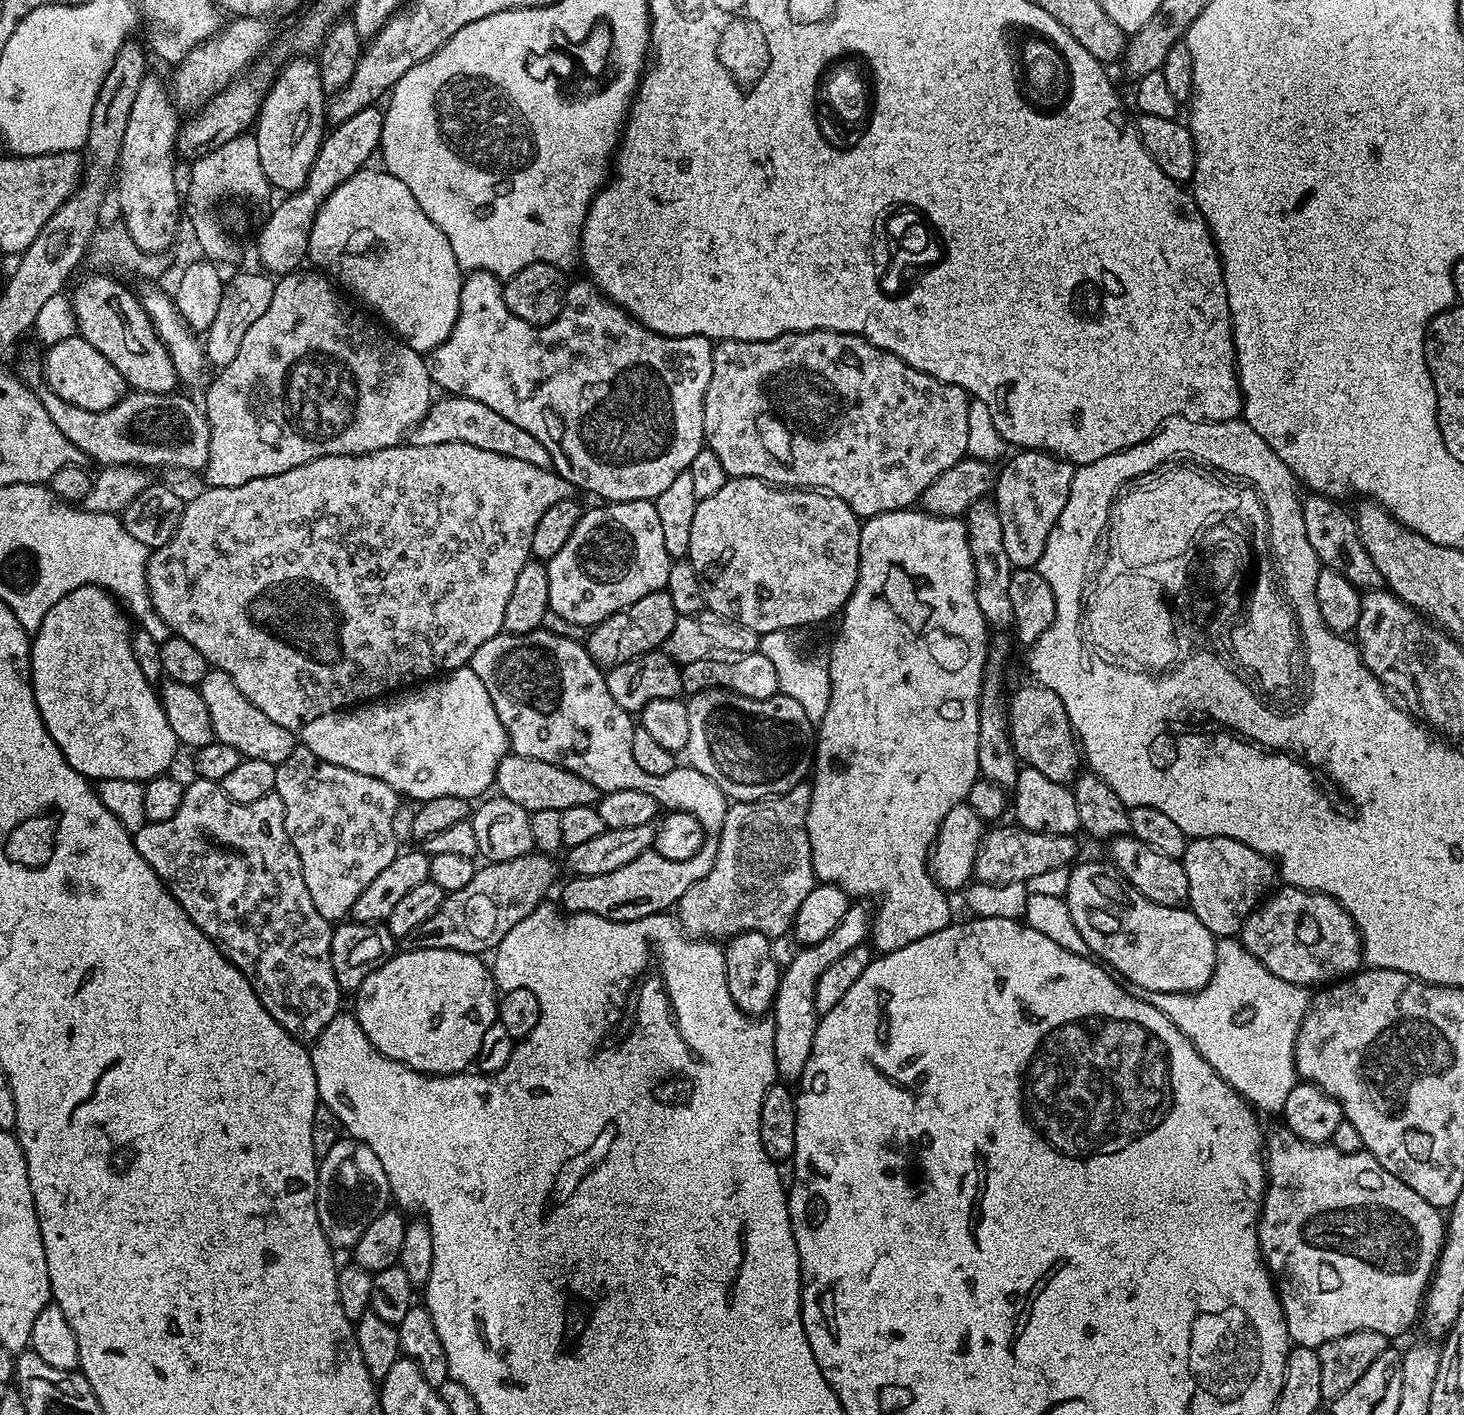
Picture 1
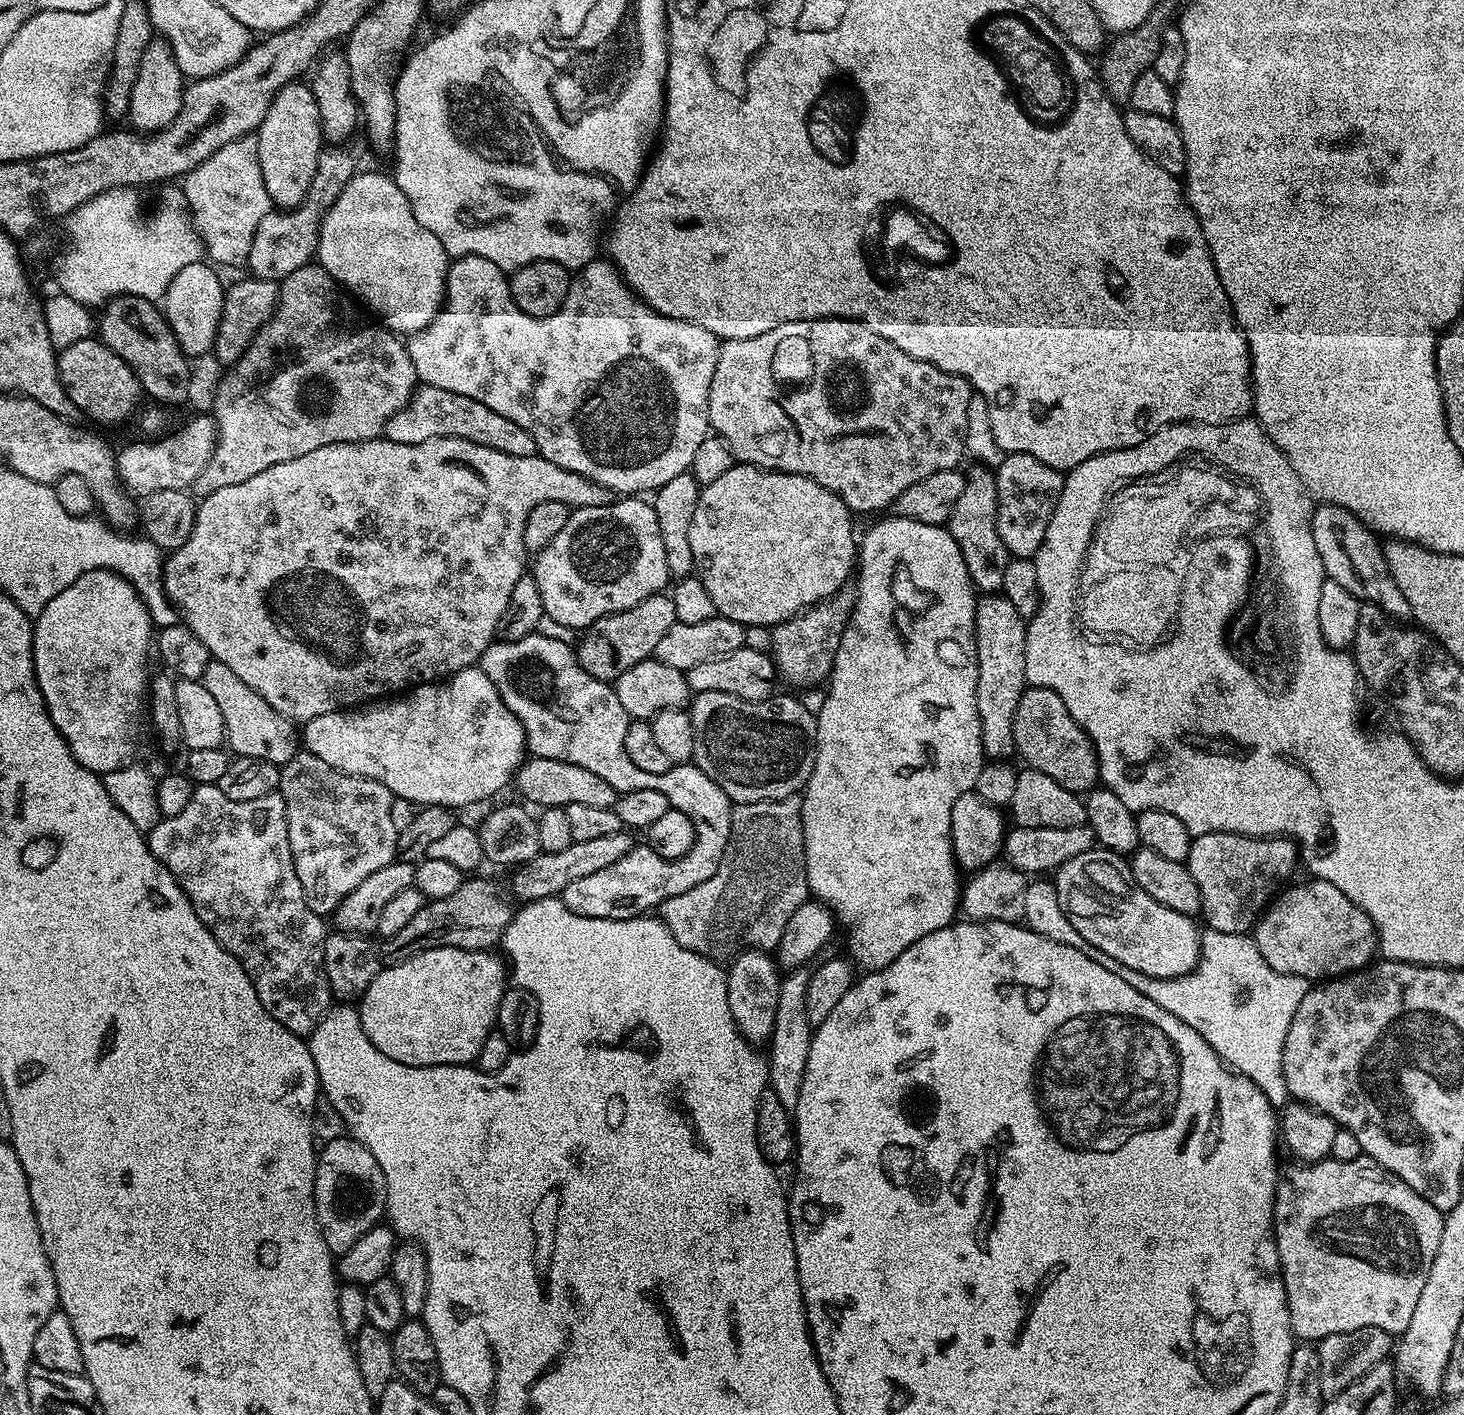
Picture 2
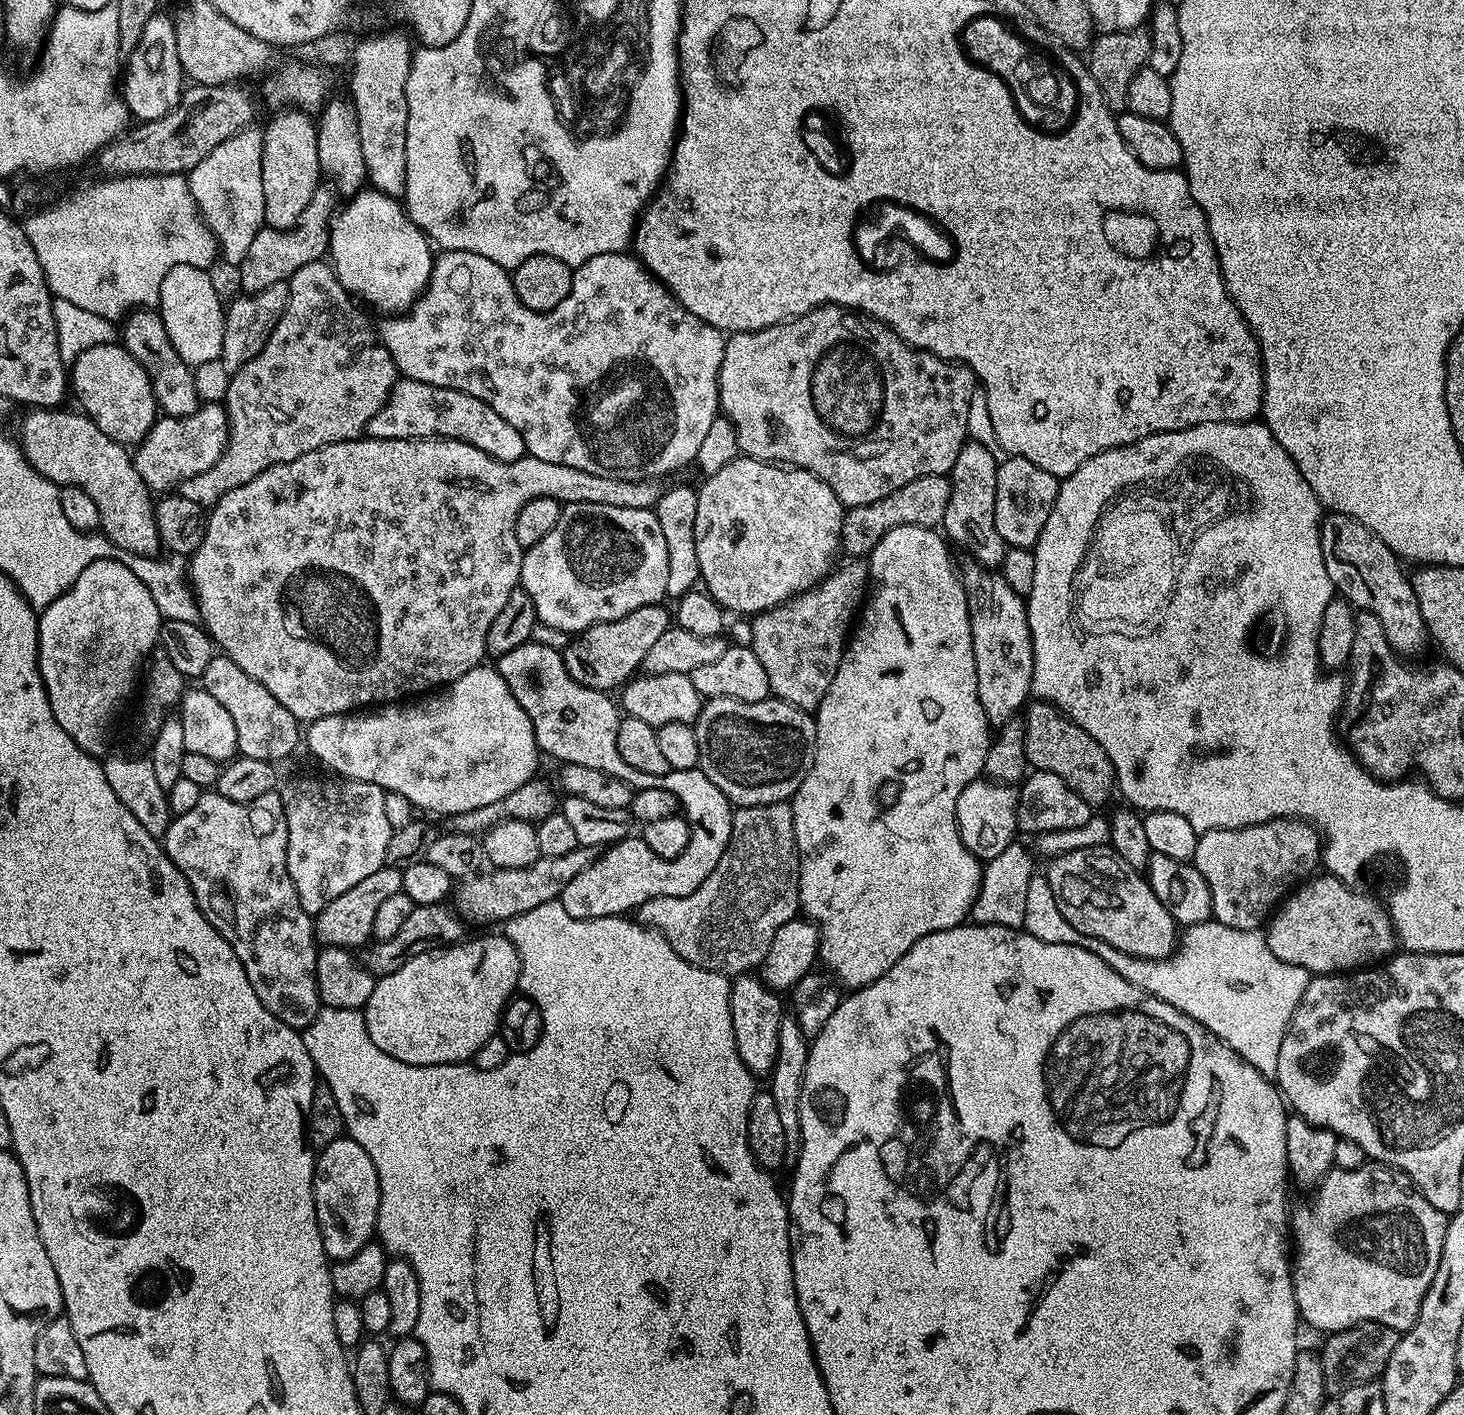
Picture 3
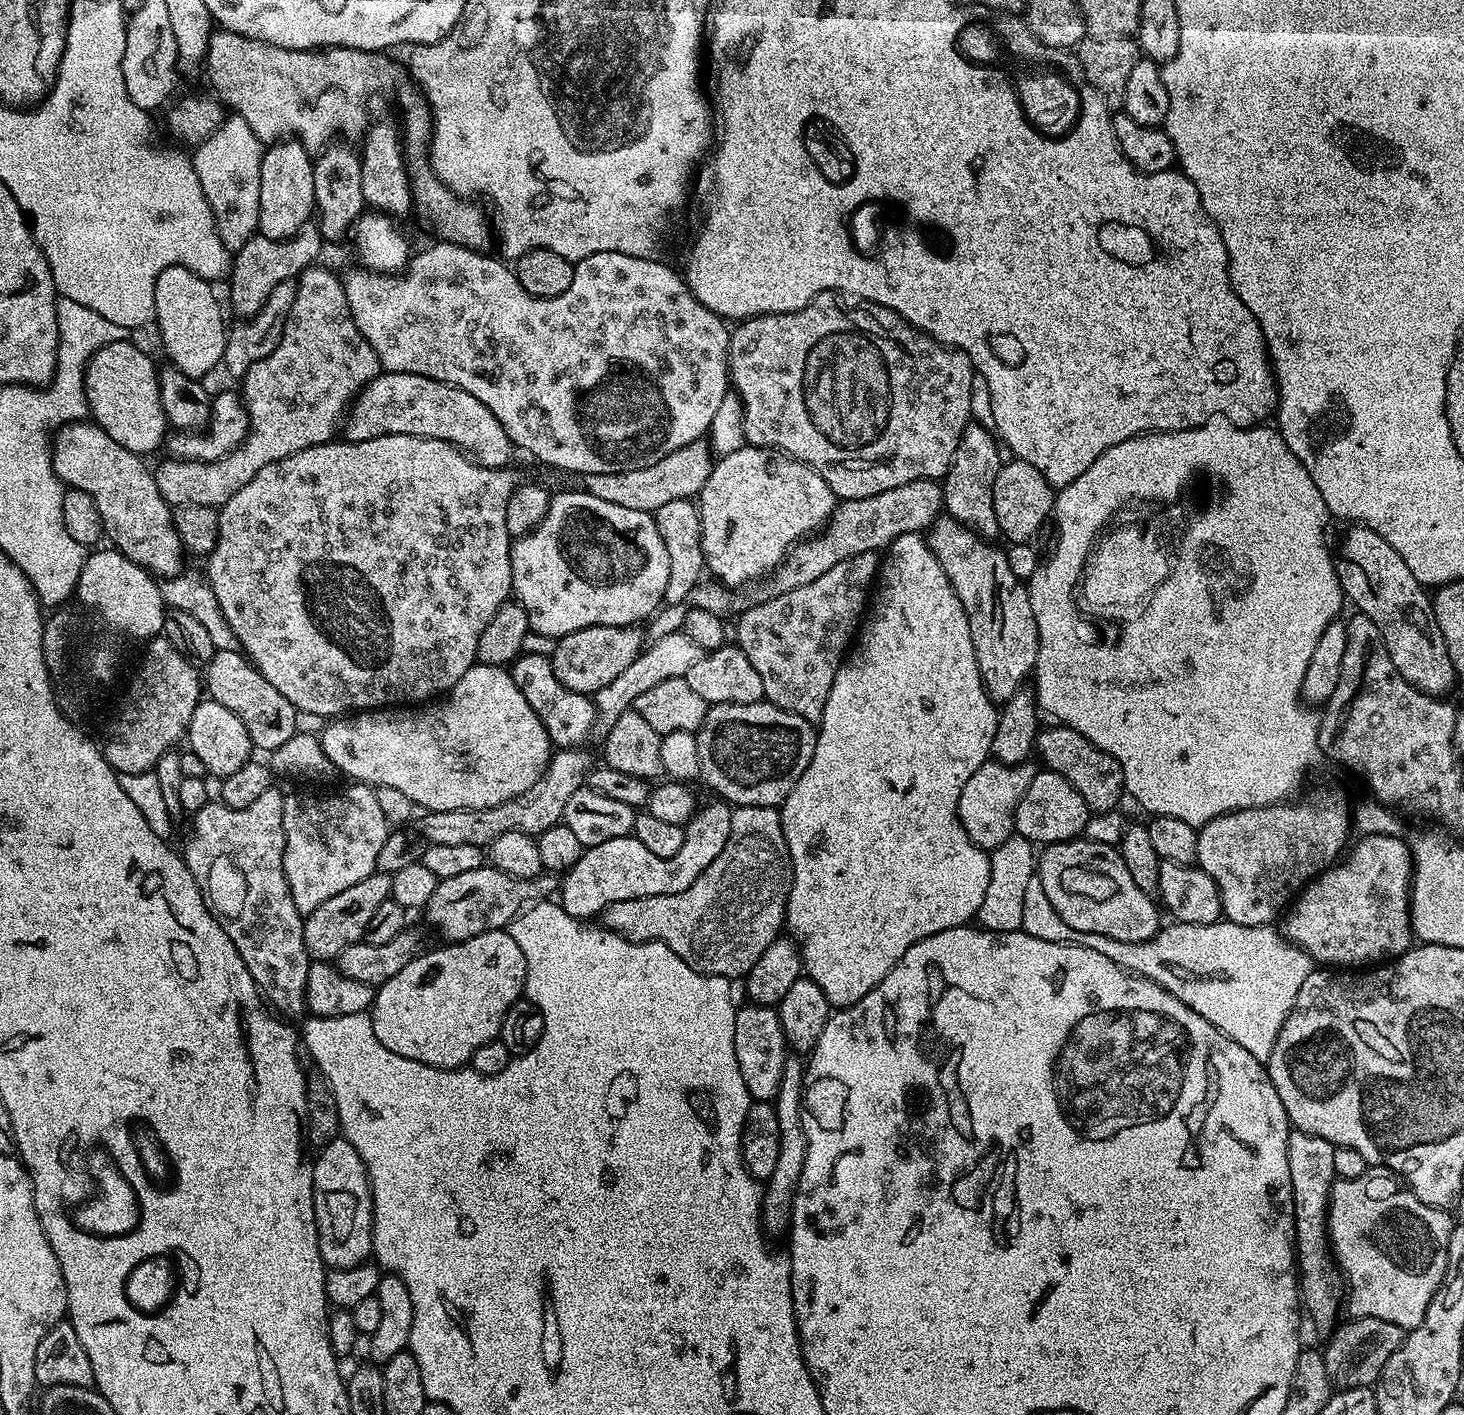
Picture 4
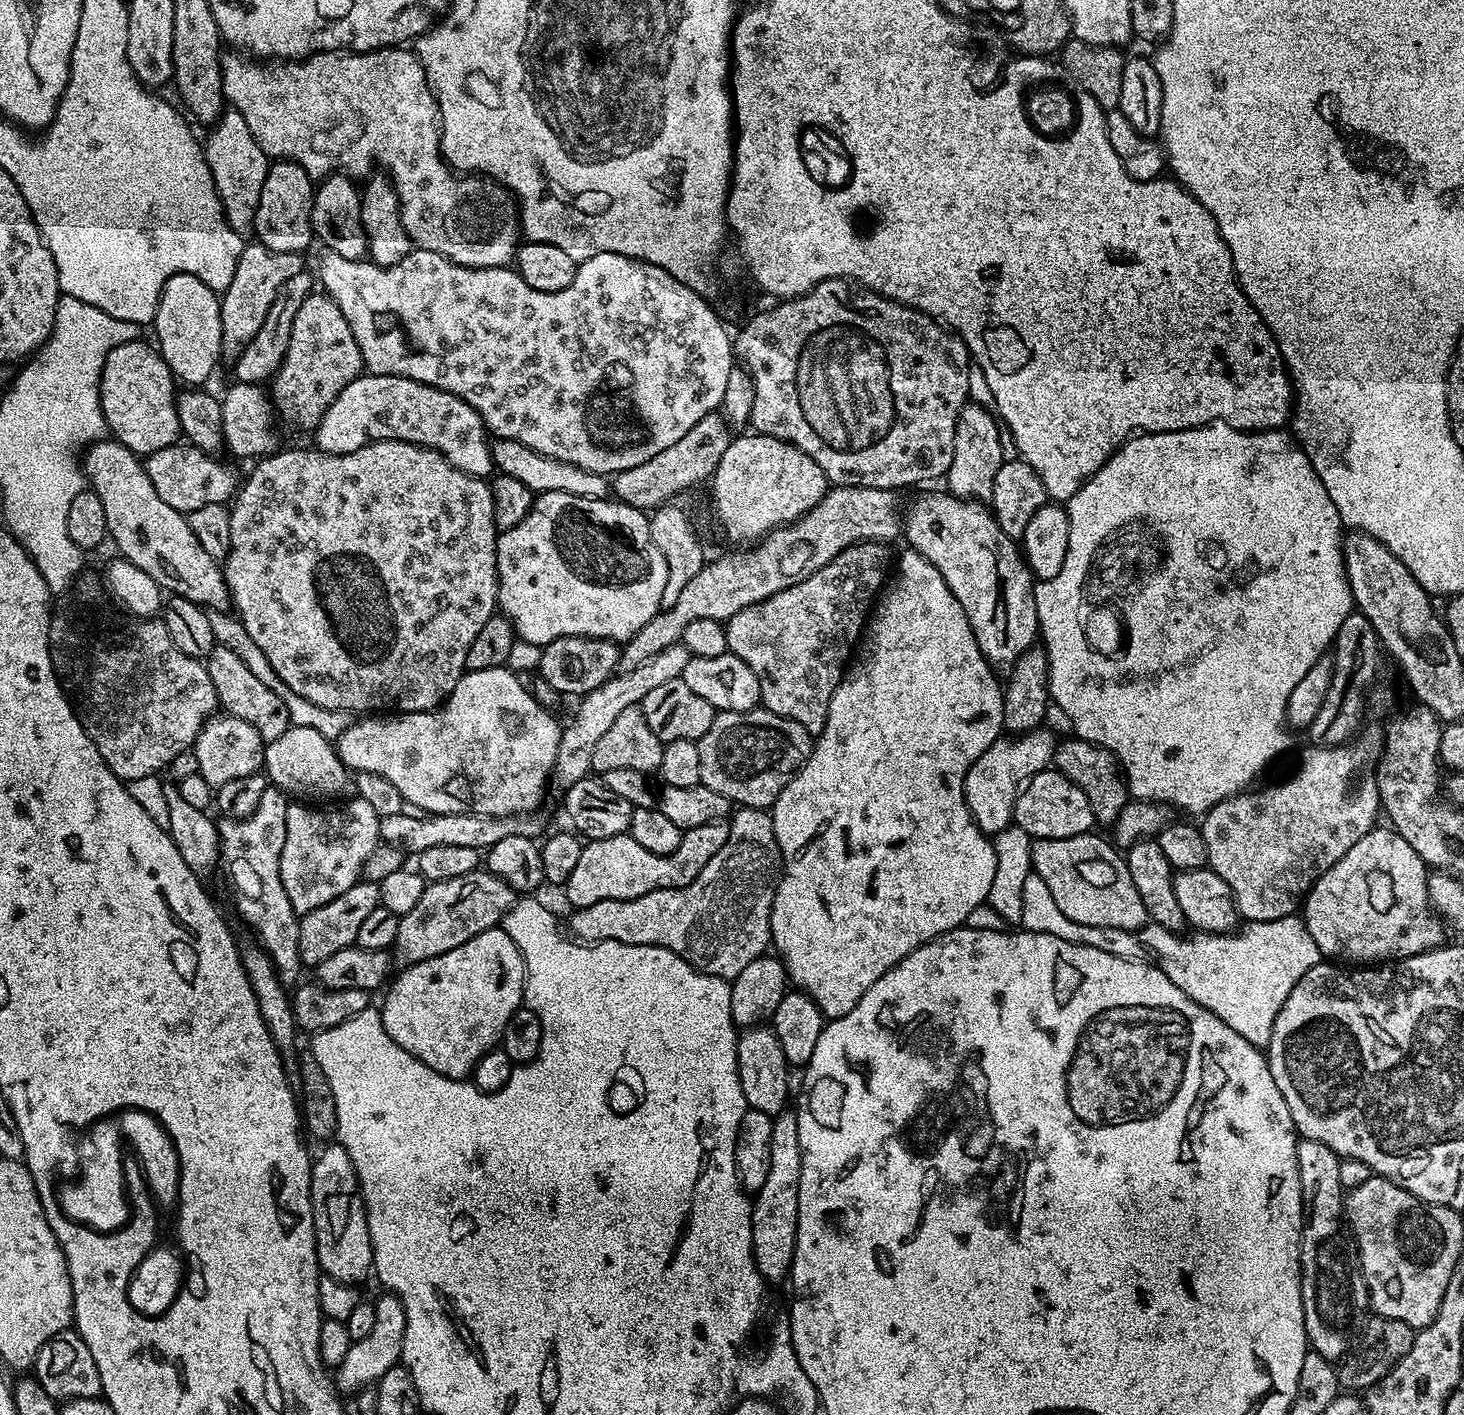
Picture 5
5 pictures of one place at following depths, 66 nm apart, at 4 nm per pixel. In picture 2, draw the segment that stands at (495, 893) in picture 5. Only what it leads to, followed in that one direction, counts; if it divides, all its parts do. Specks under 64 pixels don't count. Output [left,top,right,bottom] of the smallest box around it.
[511,830,633,902]

